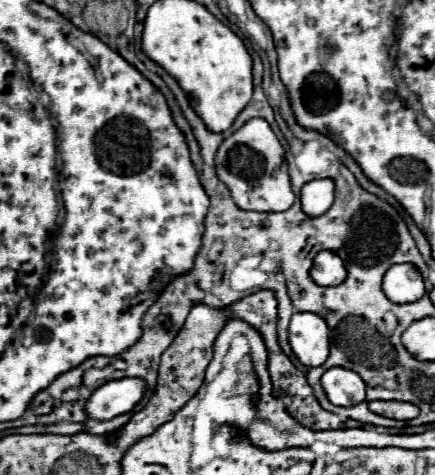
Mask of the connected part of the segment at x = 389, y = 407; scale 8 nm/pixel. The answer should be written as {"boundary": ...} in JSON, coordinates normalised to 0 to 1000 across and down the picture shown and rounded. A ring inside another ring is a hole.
{"boundary":[[[853,844],[848,861],[867,874],[922,886],[954,882],[963,874],[963,861],[949,848],[926,848],[926,844]]]}

